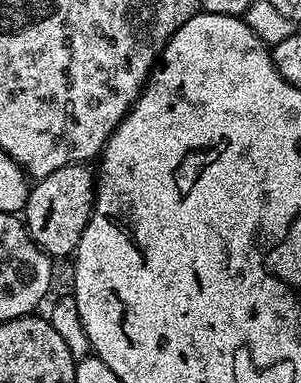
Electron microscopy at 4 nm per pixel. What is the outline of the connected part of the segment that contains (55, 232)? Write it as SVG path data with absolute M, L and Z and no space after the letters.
M86 164L57 167L49 175L38 178L30 186L27 194L27 206L22 211L22 218L29 235L44 249L52 259L70 258L75 252L77 243L81 243L81 235L91 218L91 208L95 206L96 178L87 170Z

